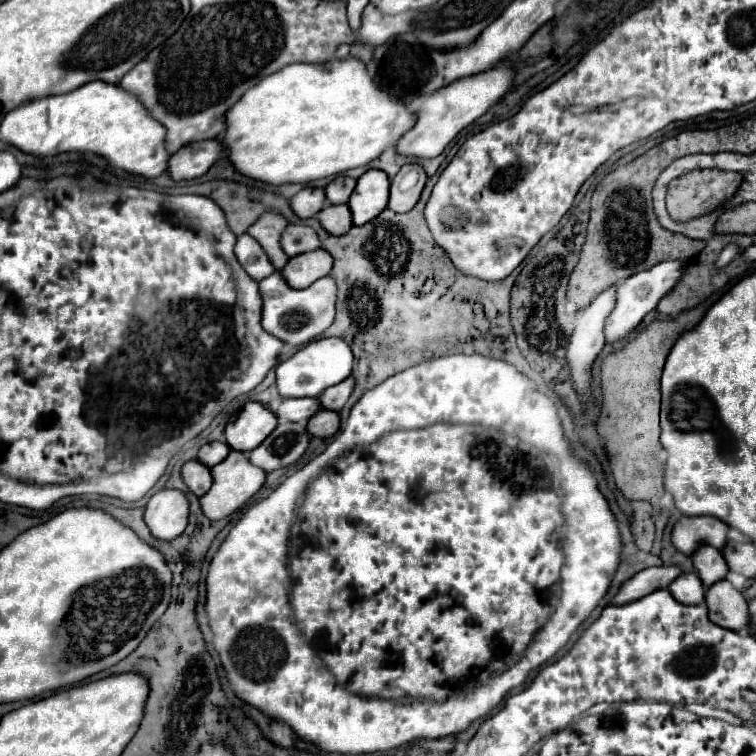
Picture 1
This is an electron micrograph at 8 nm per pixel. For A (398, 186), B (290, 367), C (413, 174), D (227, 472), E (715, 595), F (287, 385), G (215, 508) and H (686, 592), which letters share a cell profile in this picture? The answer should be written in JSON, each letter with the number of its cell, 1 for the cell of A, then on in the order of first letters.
{"A":1,"B":2,"C":1,"D":3,"E":4,"F":2,"G":3,"H":5}

